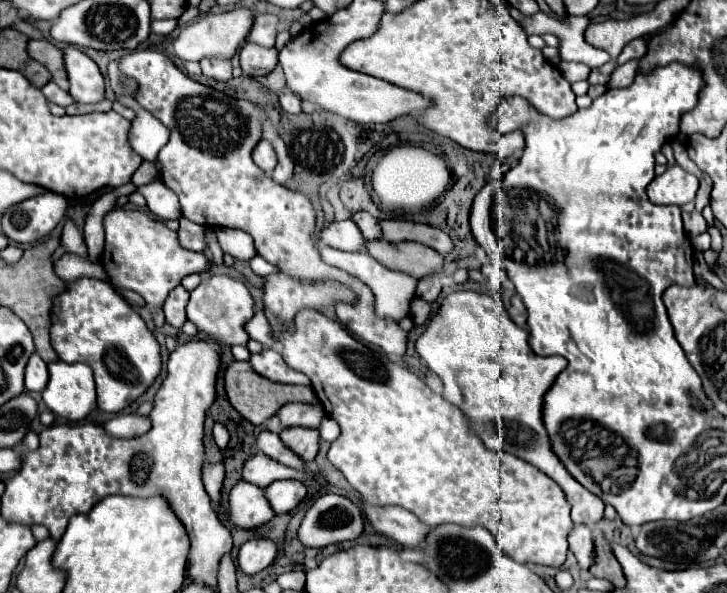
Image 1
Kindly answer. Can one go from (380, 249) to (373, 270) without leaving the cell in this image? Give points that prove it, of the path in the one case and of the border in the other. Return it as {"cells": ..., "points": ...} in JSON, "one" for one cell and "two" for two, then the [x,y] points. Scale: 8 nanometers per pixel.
{"cells":"two","points":[[366,251],[371,257],[379,261],[381,265],[387,267],[387,269],[412,275],[418,280]]}

